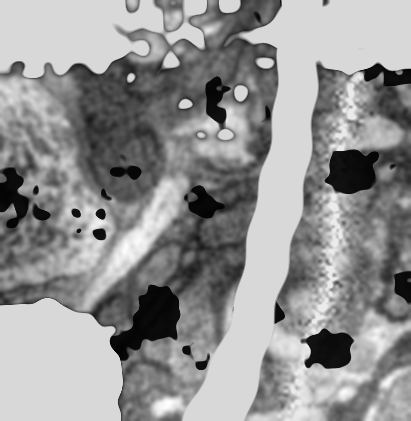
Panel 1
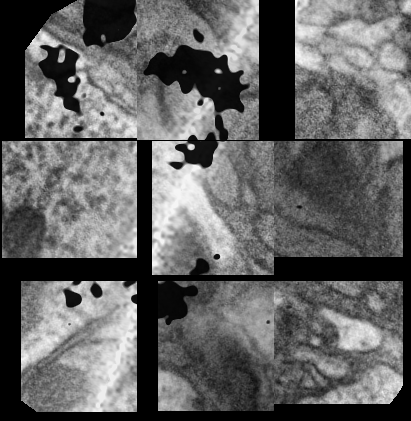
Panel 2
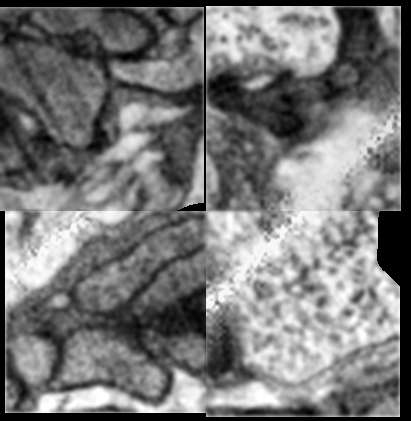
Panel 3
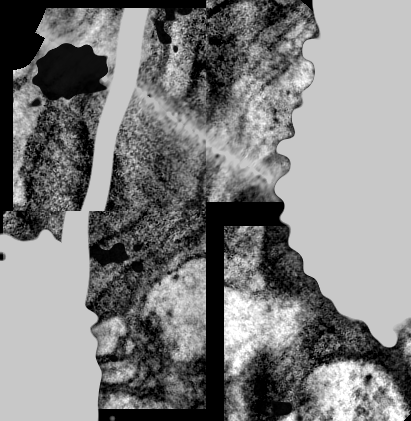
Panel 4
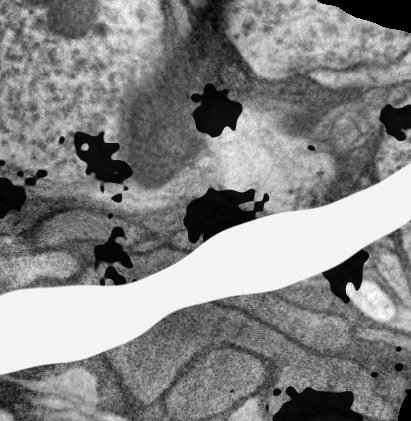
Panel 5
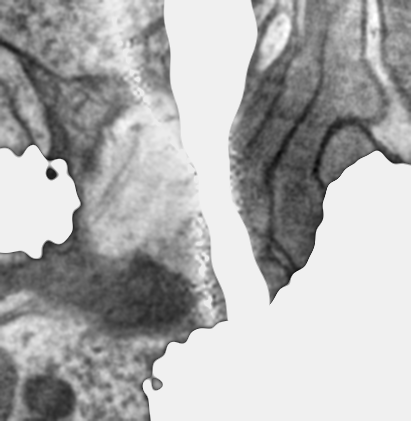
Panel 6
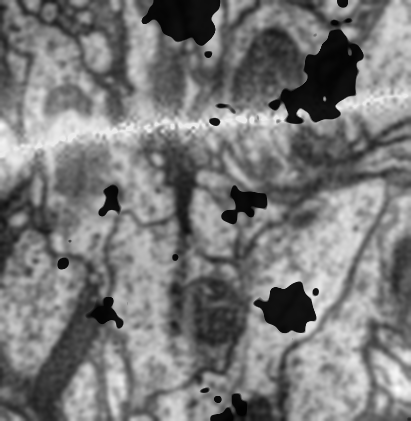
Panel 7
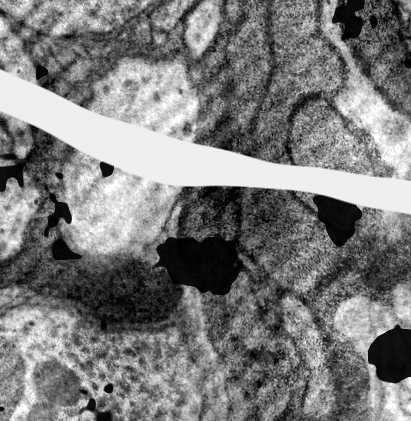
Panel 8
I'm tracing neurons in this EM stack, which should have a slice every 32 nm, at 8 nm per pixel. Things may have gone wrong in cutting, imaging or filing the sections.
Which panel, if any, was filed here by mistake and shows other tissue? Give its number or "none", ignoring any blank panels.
7

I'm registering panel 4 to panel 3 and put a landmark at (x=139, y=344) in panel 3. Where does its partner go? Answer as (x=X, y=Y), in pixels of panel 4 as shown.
(x=21, y=223)

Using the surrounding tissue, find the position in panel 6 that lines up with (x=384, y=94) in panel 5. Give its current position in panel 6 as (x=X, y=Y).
(x=43, y=85)

